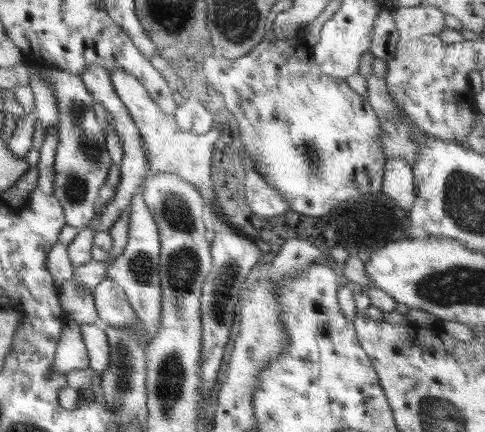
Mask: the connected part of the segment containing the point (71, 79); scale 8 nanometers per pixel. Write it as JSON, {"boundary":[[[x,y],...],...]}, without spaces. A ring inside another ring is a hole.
{"boundary":[[[48,67],[41,72],[51,84],[57,100],[58,146],[56,147],[53,176],[53,195],[65,212],[68,226],[83,229],[96,216],[98,190],[104,184],[113,162],[106,150],[106,129],[96,120],[93,96],[80,75]]]}

